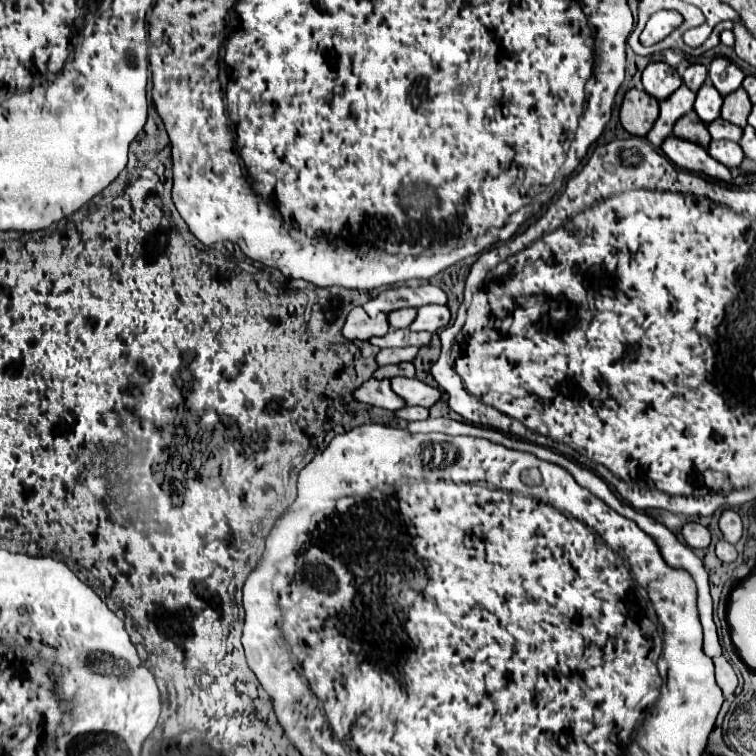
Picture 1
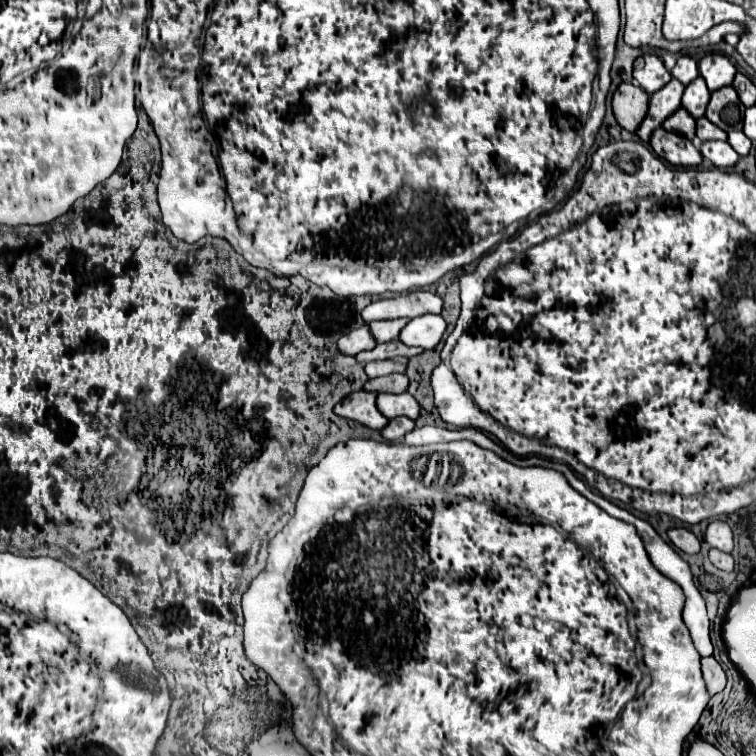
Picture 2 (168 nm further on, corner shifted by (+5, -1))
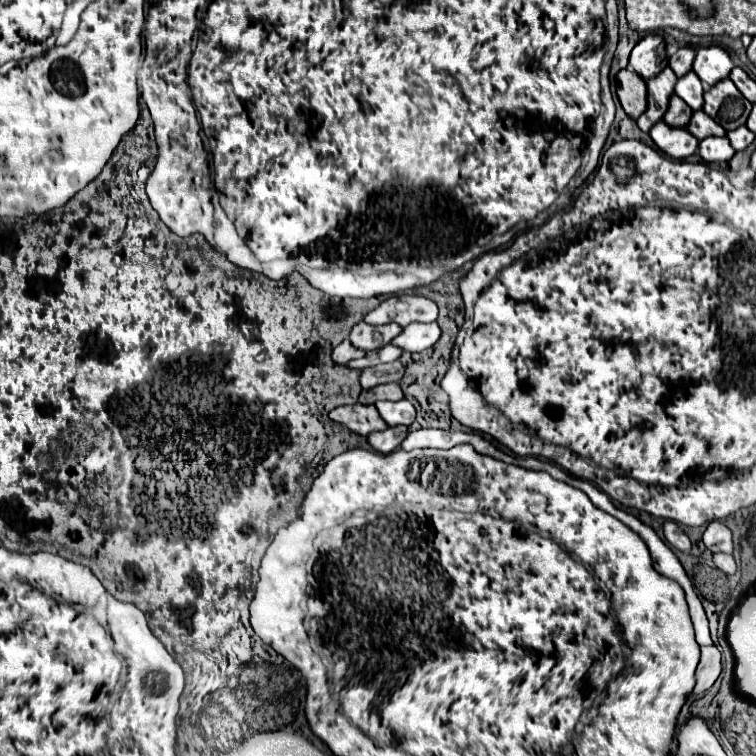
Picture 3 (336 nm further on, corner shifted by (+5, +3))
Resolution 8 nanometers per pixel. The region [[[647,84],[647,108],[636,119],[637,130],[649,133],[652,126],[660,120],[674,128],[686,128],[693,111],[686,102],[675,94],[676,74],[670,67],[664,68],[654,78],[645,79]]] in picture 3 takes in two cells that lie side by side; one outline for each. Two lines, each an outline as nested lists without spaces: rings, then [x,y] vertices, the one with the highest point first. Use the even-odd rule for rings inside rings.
[[[667,67],[660,74],[654,75],[654,78],[647,78],[645,81],[647,84],[647,108],[635,121],[637,130],[646,134],[666,114],[670,97],[675,94],[677,77],[672,69]]]
[[[672,94],[663,120],[674,128],[686,128],[692,114],[693,111],[686,105],[686,102],[682,101],[682,98],[676,94]]]

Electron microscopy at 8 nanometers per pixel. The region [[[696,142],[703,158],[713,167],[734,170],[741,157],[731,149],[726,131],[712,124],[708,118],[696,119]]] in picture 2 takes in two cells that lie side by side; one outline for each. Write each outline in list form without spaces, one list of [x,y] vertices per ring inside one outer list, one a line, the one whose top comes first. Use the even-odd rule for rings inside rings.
[[[702,117],[696,119],[696,142],[701,144],[707,140],[727,141],[726,131],[712,124],[708,118]]]
[[[707,140],[698,144],[700,153],[713,167],[734,170],[741,157],[735,153],[728,141]]]

